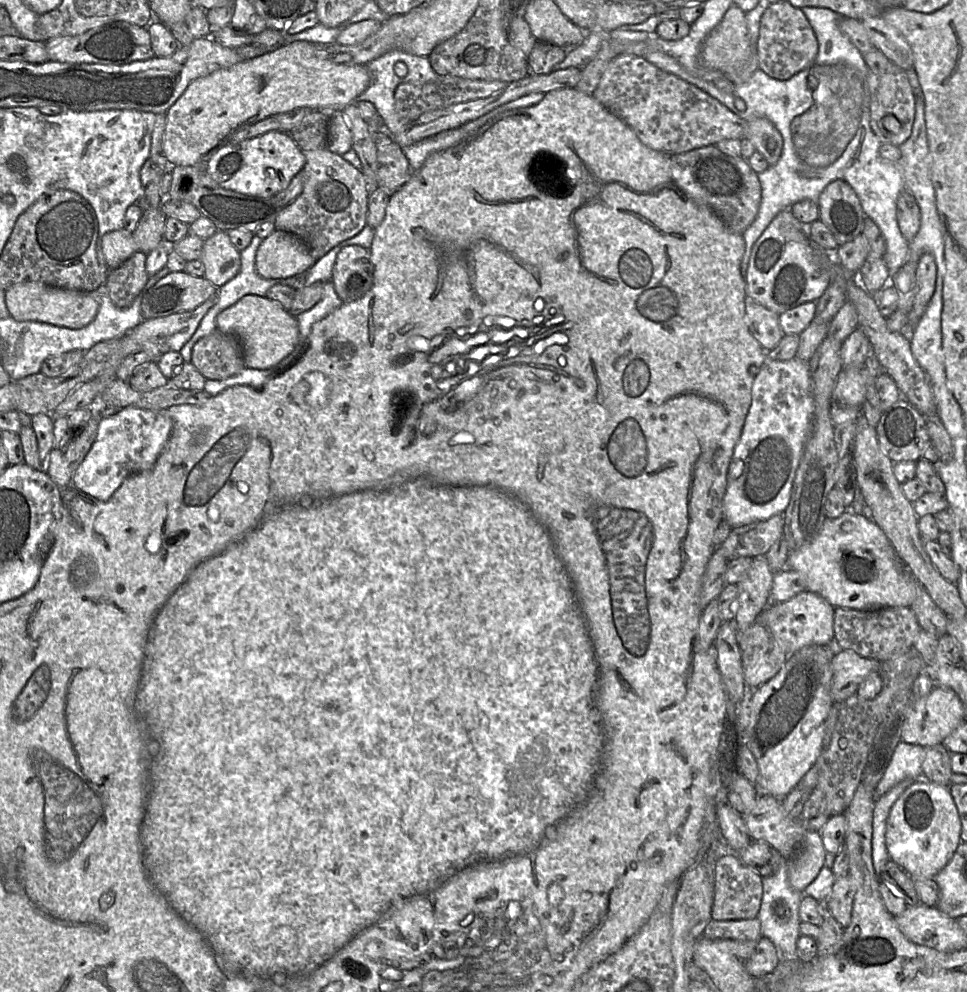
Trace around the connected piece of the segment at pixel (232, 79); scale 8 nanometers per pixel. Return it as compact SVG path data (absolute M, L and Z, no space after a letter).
M294 41L278 49L242 60L192 81L183 94L166 111L162 150L172 165L205 165L242 129L278 114L298 109L331 109L343 111L369 86L371 77L366 65L339 64L330 59L326 49L308 41Z

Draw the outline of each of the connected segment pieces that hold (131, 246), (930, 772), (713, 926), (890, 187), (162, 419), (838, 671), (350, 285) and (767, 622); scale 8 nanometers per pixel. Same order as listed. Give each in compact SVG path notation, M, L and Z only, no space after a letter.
M122 228L110 231L102 237L102 252L106 266L114 269L138 252L138 247L132 232Z
M936 744L926 748L922 763L922 773L925 780L950 787L951 753L942 745Z
M758 918L729 921L711 919L702 936L710 940L758 941L762 933Z
M804 7L801 8L801 10L805 15L805 17L807 18L807 20L809 21L817 37L818 53L815 59L815 65L796 73L790 79L784 81L771 78L761 69L757 69L752 74L752 76L749 78L748 81L736 85L732 92L732 94L734 95L734 102L736 103L736 107L739 110L745 109L744 111L741 111L741 119L744 122L751 121L755 118L766 118L770 120L772 124L775 126L775 128L779 131L783 140L782 154L778 162L774 165L770 165L762 173L757 174L761 186L761 202L760 202L757 217L755 218L754 222L743 233L743 237L745 240L745 251L741 261L741 274L745 279L747 274L747 270L746 270L747 260L753 245L760 238L760 236L763 234L765 229L769 226L771 221L779 212L781 212L786 208L791 208L793 204L801 200L813 200L818 202L818 198L820 194L829 183L831 183L834 180L844 180L853 188L853 190L857 194L862 209L865 213L865 216L876 223L876 225L879 227L881 233L885 238L886 252L882 258L884 259L889 269L890 279L891 279L891 277L908 261L909 242L907 242L906 239L903 237L897 221L897 199L899 194L905 189L905 183L898 163L886 161L880 156L879 149L882 144L875 136L870 126L870 94L867 86L867 75L869 69L862 57L862 53L851 43L851 41L839 29L839 21L841 18L844 17L838 15L836 12L828 8Z
M128 406L112 416L102 416L96 438L75 471L72 485L101 501L107 501L130 475L149 470L157 461L172 432L166 411Z
M850 649L839 650L831 662L831 696L835 704L855 695L868 675L878 673L880 663L878 660L862 657Z
M345 246L336 257L331 281L342 303L361 298L372 286L373 265L368 249Z
M804 591L787 601L769 604L760 613L757 623L772 634L788 655L792 655L805 646L828 645L833 642L834 610L835 607L820 595Z

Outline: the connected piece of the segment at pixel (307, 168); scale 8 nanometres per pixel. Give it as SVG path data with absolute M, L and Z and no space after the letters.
M327 147L303 152L306 158L302 169L302 192L283 207L273 222L276 230L299 237L318 260L342 241L357 235L366 225L368 186L361 170Z

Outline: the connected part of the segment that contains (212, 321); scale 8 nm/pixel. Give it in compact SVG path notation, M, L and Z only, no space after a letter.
M254 235L250 244L240 252L240 271L233 279L218 287L215 304L208 310L193 336L180 350L185 363L191 362L192 348L195 343L216 329L216 317L224 309L232 306L246 295L266 297L267 291L275 284L294 285L294 280L297 278L264 279L257 273L255 257L259 246L260 238Z

